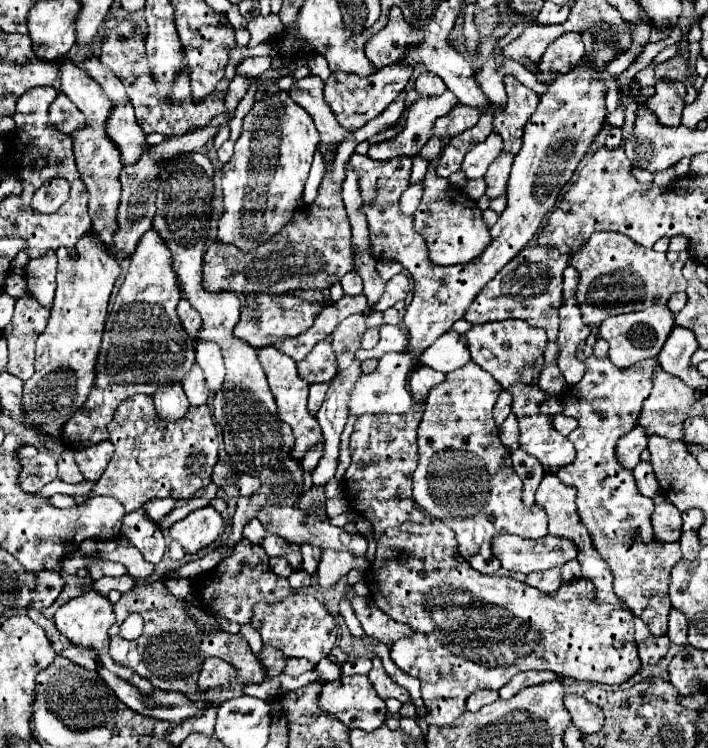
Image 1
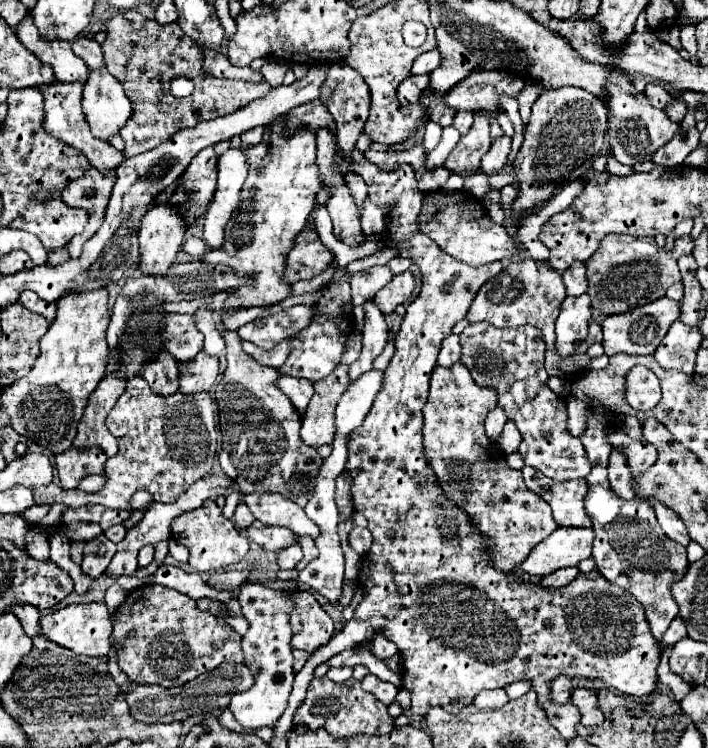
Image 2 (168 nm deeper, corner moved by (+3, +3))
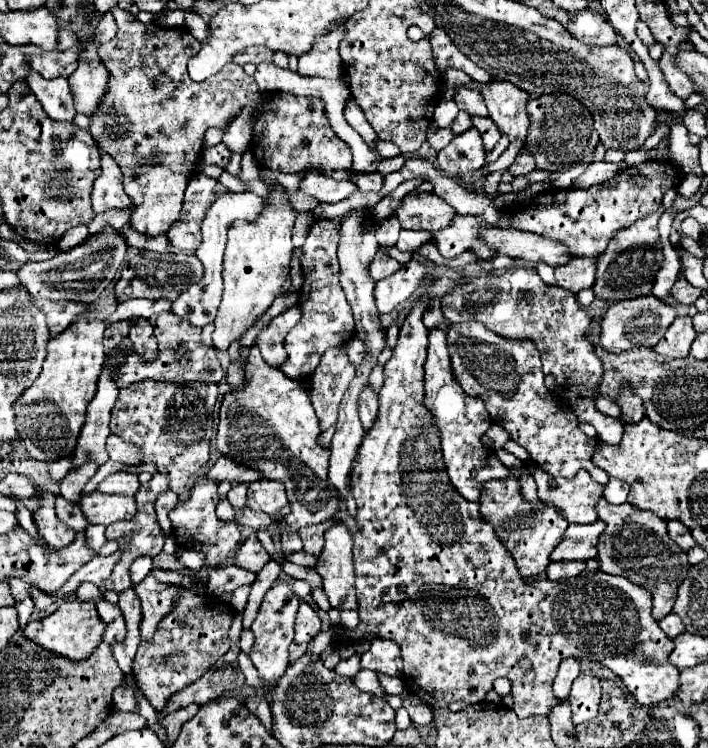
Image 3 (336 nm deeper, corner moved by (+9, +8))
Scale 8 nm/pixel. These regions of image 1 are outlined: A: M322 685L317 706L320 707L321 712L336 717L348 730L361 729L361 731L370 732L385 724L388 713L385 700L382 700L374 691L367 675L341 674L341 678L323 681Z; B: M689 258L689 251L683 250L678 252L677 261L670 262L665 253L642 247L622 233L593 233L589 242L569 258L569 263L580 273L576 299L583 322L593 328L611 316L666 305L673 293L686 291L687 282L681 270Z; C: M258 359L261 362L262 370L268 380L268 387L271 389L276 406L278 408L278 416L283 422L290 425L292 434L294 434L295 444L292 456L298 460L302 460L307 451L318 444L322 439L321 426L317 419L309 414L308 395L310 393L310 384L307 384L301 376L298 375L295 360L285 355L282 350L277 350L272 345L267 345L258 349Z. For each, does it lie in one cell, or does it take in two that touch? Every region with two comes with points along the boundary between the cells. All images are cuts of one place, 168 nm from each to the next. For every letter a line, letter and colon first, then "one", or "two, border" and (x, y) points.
A: one
B: one
C: one

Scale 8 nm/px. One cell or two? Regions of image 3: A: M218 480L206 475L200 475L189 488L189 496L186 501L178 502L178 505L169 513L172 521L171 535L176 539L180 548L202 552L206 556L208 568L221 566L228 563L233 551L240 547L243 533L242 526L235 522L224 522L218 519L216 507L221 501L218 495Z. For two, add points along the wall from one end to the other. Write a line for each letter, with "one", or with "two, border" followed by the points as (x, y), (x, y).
A: one

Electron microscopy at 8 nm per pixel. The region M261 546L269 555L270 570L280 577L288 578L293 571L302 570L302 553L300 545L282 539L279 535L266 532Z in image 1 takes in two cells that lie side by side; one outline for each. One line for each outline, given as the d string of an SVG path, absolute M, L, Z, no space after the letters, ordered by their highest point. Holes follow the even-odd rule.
M266 532L264 539L261 540L261 546L265 549L270 558L281 557L289 561L290 566L296 572L302 570L302 553L300 545L291 543L287 539L282 539L279 535Z
M273 557L269 560L270 570L273 570L274 574L280 575L280 577L288 578L293 573L293 567L290 566L289 561L281 557Z

